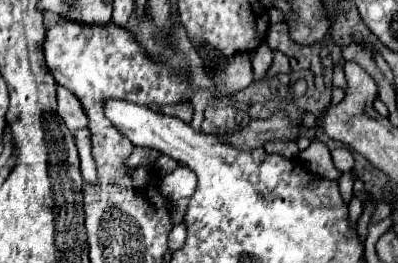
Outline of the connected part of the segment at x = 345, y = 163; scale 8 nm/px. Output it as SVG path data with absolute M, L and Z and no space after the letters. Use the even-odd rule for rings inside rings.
M337 148L331 151L331 156L339 171L351 171L351 167L354 166L353 155L347 148Z

